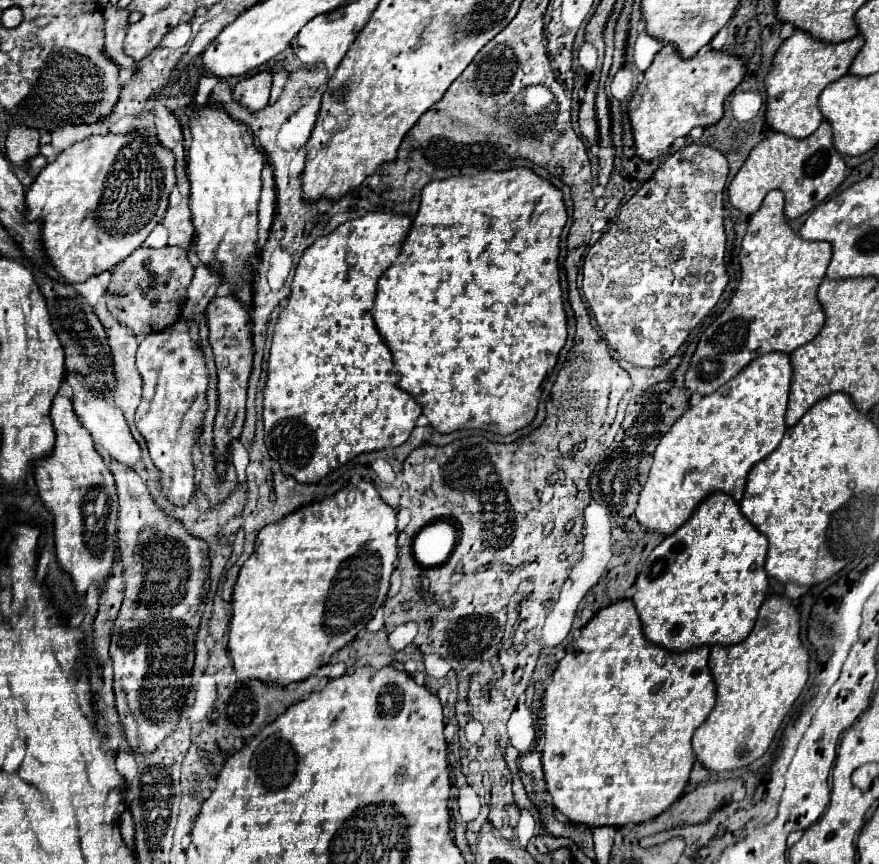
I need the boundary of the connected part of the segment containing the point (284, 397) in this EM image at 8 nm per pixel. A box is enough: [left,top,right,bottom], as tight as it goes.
[263,213,421,483]

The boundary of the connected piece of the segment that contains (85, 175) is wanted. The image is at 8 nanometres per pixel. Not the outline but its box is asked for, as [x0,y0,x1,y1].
[27,135,175,283]

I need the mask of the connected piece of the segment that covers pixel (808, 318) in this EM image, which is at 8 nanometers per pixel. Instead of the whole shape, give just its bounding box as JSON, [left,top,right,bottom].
[685,191,829,395]

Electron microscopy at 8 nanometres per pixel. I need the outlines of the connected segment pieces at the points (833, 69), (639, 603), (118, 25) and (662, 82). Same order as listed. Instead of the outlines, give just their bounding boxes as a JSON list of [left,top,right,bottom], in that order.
[[763,31,863,139],[633,493,769,651],[103,5,139,71],[627,45,745,161]]

